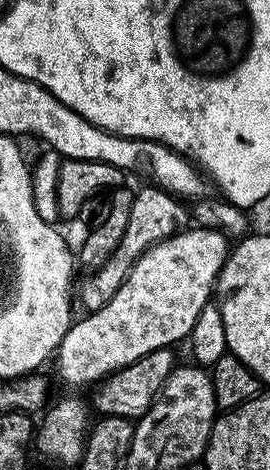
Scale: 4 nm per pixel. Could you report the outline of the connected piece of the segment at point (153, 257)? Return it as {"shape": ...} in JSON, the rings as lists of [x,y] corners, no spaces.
{"shape":[[[186,227],[166,241],[155,243],[143,251],[143,255],[133,262],[127,279],[123,279],[123,287],[111,295],[108,303],[86,312],[82,321],[81,318],[74,320],[67,335],[63,335],[55,354],[58,375],[69,385],[93,387],[110,377],[115,370],[127,367],[127,363],[135,363],[135,359],[143,359],[143,355],[151,351],[176,346],[176,341],[184,342],[191,327],[195,327],[195,319],[199,319],[199,311],[203,311],[203,307],[210,304],[214,296],[217,276],[229,257],[230,248],[230,238],[224,233],[214,229]]]}

